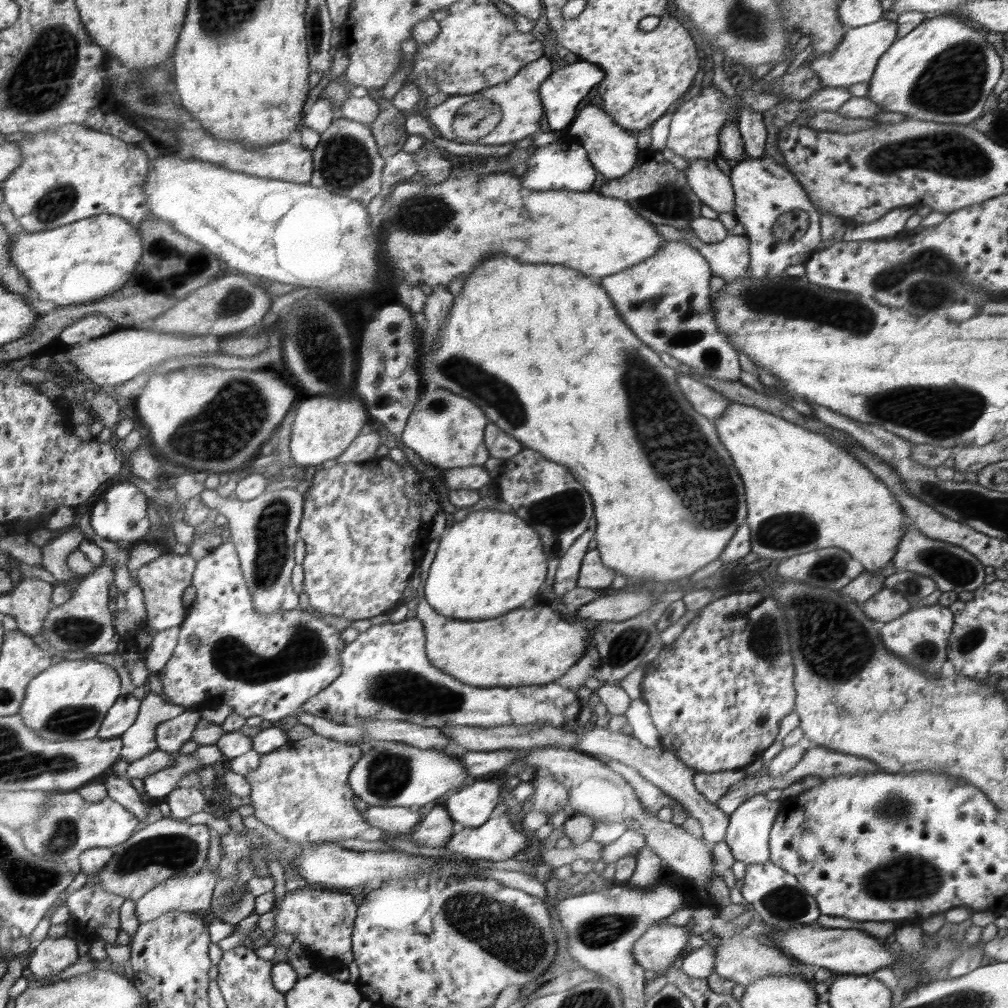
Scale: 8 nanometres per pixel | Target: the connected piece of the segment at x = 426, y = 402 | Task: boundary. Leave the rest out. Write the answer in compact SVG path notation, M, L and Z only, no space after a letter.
M427 387L407 421L401 442L440 470L481 466L490 457L483 439L485 426L489 422L486 412L471 399L448 389Z

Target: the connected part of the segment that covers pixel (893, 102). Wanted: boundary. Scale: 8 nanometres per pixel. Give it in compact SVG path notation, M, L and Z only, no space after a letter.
M952 14L940 15L932 19L926 19L918 27L914 28L912 32L906 34L900 38L896 39L894 44L879 58L878 64L876 65L874 74L869 80L869 90L865 95L866 98L869 98L872 102L875 102L881 110L885 112L902 112L910 119L924 120L930 122L937 122L940 124L952 123L956 125L970 125L974 120L977 120L983 112L984 102L986 98L993 91L993 88L997 85L999 78L1001 77L1003 71L1002 58L990 43L986 42L987 32L984 32L982 28L979 29L979 26L972 24L972 22L966 22L958 16Z

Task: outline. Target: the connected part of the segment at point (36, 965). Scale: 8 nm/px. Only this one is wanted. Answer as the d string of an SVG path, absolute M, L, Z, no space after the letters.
M46 937L34 949L31 957L24 957L32 975L38 979L52 976L72 966L78 960L76 940L69 937Z

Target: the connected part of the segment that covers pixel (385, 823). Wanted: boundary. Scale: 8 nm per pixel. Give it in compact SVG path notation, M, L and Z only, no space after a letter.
M369 806L364 811L364 818L373 827L394 834L407 834L419 823L418 812L406 807Z

